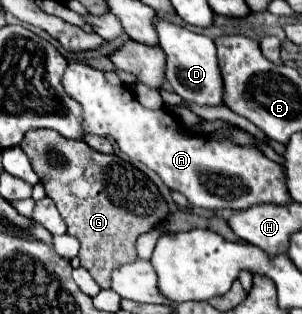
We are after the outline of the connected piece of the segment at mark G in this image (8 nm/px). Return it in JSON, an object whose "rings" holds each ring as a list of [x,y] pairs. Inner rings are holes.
{"rings":[[[30,130],[24,134],[20,148],[68,224],[68,234],[80,240],[80,264],[108,290],[112,270],[138,260],[136,238],[170,214],[158,186],[142,170],[116,154],[100,154],[88,148],[86,142],[68,140],[56,130]]]}

